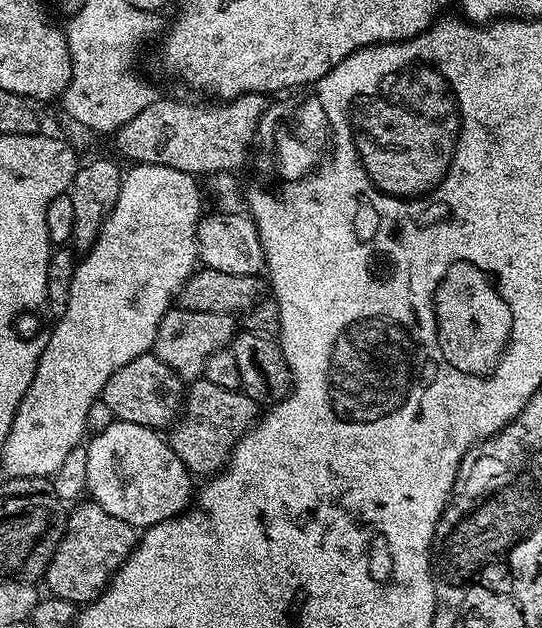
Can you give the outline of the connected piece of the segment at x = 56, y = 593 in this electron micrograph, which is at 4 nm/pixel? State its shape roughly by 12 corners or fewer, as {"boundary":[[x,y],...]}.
{"boundary":[[90,499],[66,514],[46,592],[95,600],[135,526]]}

